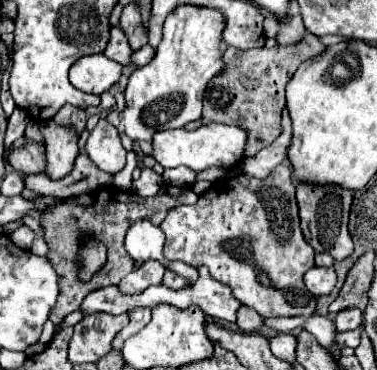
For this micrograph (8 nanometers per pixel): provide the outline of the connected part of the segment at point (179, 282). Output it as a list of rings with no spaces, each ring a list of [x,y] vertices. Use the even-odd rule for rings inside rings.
[[[167,269],[165,277],[163,277],[163,285],[167,285],[169,289],[183,289],[183,287],[189,287],[191,281],[185,279],[185,277],[179,277],[177,273],[173,273],[173,271]]]

